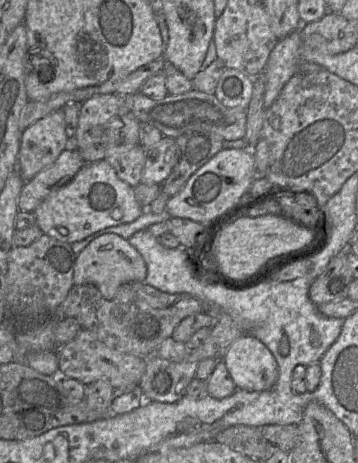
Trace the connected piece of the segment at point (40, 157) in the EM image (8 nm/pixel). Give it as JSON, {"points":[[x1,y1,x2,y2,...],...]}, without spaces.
{"points":[[62,109,50,112,24,129,18,152,24,183,51,165,69,145]]}

